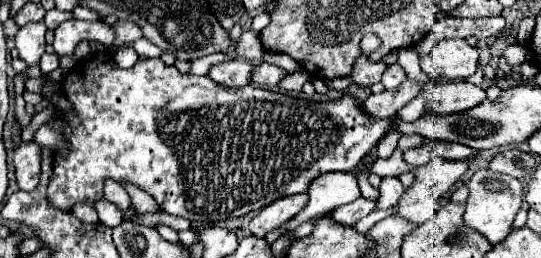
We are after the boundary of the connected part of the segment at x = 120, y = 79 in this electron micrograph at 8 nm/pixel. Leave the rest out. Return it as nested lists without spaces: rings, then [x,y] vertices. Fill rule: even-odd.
[[[106,53],[100,55],[90,55],[84,61],[78,61],[74,65],[74,73],[72,69],[68,71],[66,79],[62,81],[64,93],[70,99],[70,103],[74,105],[76,117],[74,115],[66,115],[68,119],[68,127],[64,129],[64,135],[70,139],[70,151],[62,151],[56,149],[56,157],[54,157],[54,177],[50,179],[48,185],[48,201],[64,211],[70,211],[74,203],[94,203],[96,199],[100,199],[102,193],[102,183],[106,177],[112,177],[114,181],[132,181],[134,185],[142,187],[148,195],[152,195],[156,199],[156,203],[170,215],[178,215],[190,221],[200,221],[200,223],[212,223],[212,221],[222,221],[222,219],[234,219],[234,217],[242,217],[250,211],[258,211],[266,205],[270,205],[276,199],[282,199],[284,195],[294,195],[294,193],[306,193],[308,183],[312,179],[316,179],[322,173],[330,173],[330,171],[354,171],[356,165],[360,163],[360,159],[370,153],[374,149],[374,145],[378,143],[380,137],[386,135],[386,131],[390,129],[390,119],[384,121],[374,121],[368,115],[362,113],[362,109],[354,103],[354,99],[350,95],[344,95],[338,101],[330,101],[330,103],[312,103],[312,101],[302,101],[302,99],[294,99],[290,95],[282,95],[282,93],[272,93],[266,91],[262,87],[222,87],[218,83],[214,83],[208,77],[194,77],[194,75],[182,75],[176,67],[168,67],[162,63],[162,59],[138,59],[134,67],[130,69],[118,69],[112,63],[112,57]]]

